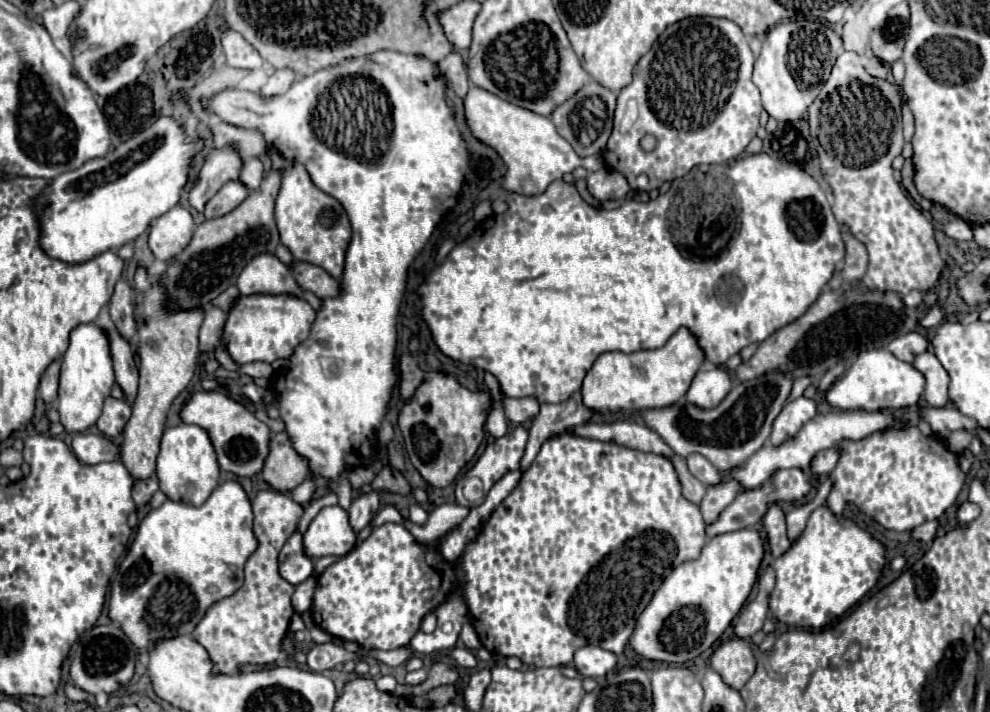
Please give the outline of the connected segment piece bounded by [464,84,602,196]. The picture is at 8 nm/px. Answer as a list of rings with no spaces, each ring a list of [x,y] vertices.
[[[470,84],[470,90],[464,98],[464,114],[466,114],[466,124],[472,136],[492,146],[500,154],[504,164],[508,166],[508,174],[504,178],[506,192],[534,196],[534,194],[542,194],[550,182],[562,178],[564,174],[572,172],[578,166],[590,172],[602,168],[600,156],[580,158],[570,148],[570,144],[562,136],[558,136],[554,124],[546,116],[540,116],[512,102],[506,102],[498,98],[496,94],[484,88],[478,88],[474,84]]]

